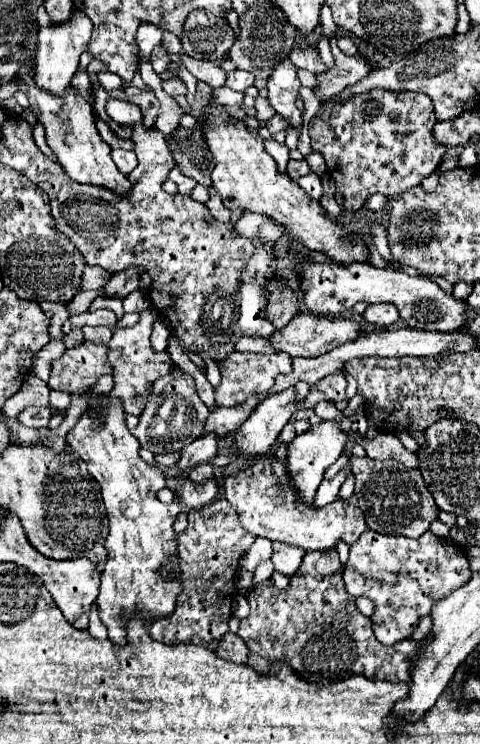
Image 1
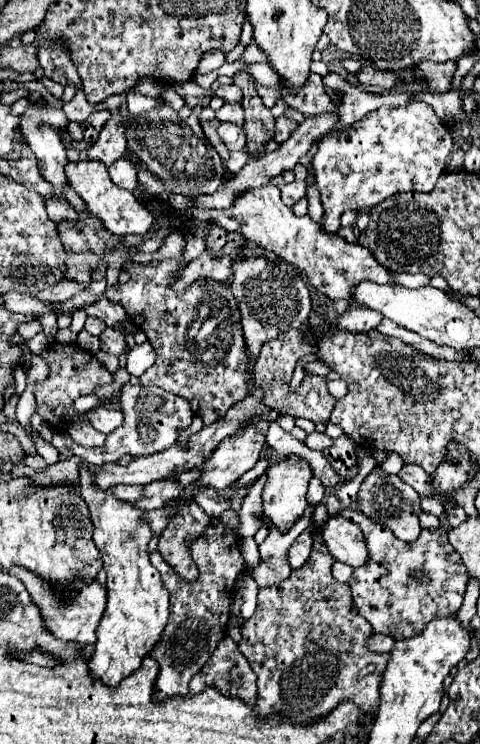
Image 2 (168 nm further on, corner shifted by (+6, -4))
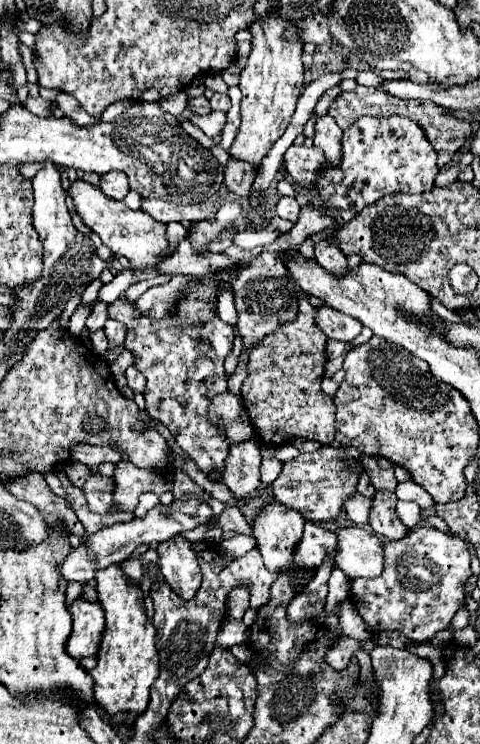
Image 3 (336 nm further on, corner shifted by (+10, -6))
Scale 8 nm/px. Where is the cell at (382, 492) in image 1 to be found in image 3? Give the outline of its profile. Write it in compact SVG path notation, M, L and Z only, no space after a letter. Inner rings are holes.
M386 489L376 491L372 497L370 527L374 529L374 533L386 537L388 541L402 539L408 533L408 527L396 515L396 503L398 503L398 497Z

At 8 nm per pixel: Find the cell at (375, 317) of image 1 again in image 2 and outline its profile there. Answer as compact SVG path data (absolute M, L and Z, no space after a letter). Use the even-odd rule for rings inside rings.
M350 305L342 315L338 315L336 325L342 331L360 333L360 331L370 331L370 329L378 327L380 321L382 321L382 315L380 313L376 313L372 309L364 309L364 307Z

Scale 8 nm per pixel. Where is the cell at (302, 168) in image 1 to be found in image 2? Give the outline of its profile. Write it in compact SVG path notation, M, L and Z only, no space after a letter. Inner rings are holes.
M294 181L294 183L288 183L288 185L282 185L282 201L284 205L292 207L294 203L298 203L304 195L306 195L306 183L304 181Z

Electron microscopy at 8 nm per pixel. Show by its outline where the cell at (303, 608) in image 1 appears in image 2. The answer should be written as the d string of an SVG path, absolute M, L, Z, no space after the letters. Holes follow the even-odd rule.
M314 537L310 559L300 569L294 569L280 585L260 589L256 613L242 625L242 641L238 647L258 675L256 711L260 717L276 713L288 715L294 725L310 725L312 721L326 717L340 701L352 701L364 713L380 705L378 689L388 663L388 653L378 655L366 649L366 639L372 633L372 627L364 617L352 611L350 587L332 577L332 563L334 557L328 553L322 539Z

